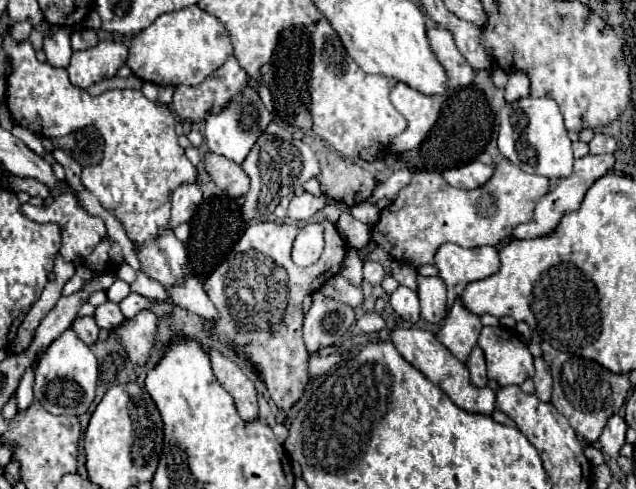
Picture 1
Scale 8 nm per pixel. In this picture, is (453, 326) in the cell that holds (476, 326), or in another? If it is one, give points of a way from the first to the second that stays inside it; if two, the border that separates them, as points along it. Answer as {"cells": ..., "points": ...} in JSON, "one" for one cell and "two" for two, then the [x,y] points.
{"cells":"one","points":[[466,325]]}

